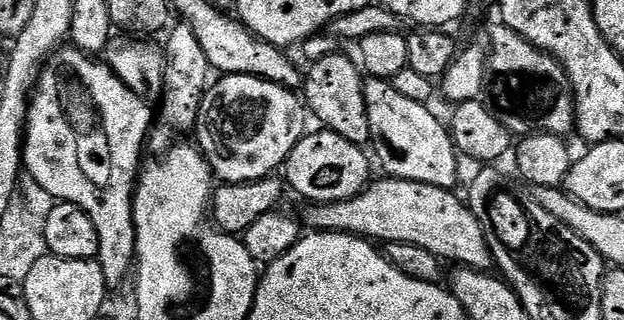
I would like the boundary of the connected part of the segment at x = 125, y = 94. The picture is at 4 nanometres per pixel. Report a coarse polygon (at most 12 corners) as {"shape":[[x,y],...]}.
{"shape":[[73,45],[41,68],[24,171],[136,267],[150,107]]}

